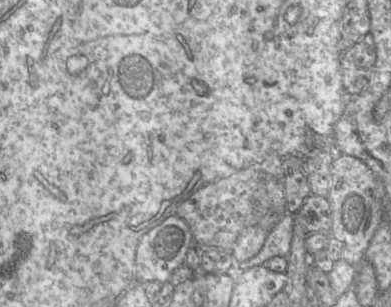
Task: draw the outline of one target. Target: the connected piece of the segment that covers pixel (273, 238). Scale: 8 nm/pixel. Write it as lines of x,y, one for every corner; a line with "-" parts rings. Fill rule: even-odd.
286,213
269,232
260,252
250,260
237,263
238,270
264,265
273,257
288,257
293,238
294,213

